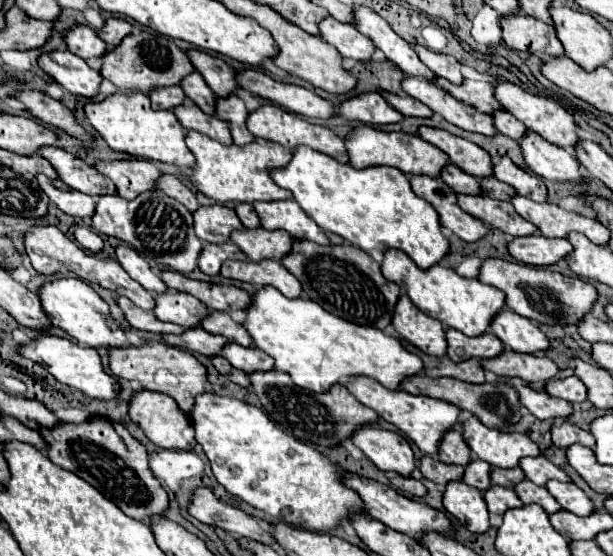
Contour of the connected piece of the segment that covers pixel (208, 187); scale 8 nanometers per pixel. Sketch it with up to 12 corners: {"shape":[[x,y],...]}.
{"shape":[[198,131],[192,185],[216,203],[284,201],[278,143],[222,145]]}

